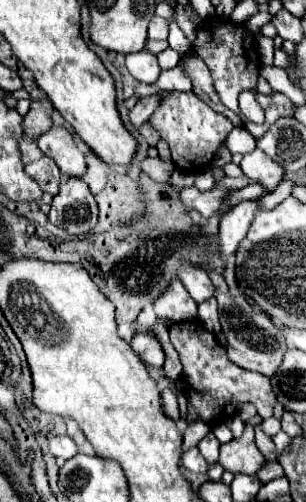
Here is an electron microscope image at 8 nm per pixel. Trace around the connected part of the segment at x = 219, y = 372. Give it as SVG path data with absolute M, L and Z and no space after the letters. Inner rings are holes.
M200 320L172 324L172 346L176 348L184 368L182 376L184 380L188 380L188 424L196 420L214 424L219 419L218 414L230 411L236 408L236 404L244 402L252 402L262 418L272 416L276 396L270 390L270 378L234 366L226 358L226 350L218 344L216 336L210 330L206 330Z

